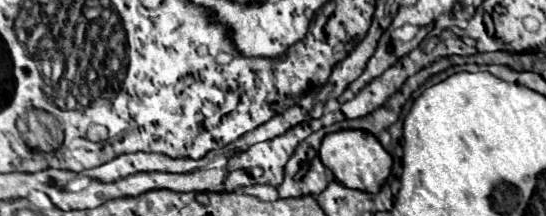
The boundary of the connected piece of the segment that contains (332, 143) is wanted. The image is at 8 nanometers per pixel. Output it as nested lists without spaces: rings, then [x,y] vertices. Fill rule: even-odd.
[[[339,130],[327,134],[321,142],[319,158],[333,172],[335,180],[345,184],[347,188],[357,188],[369,194],[377,194],[385,184],[387,176],[391,174],[391,156],[379,144],[379,140],[371,136],[371,132],[363,130]]]

